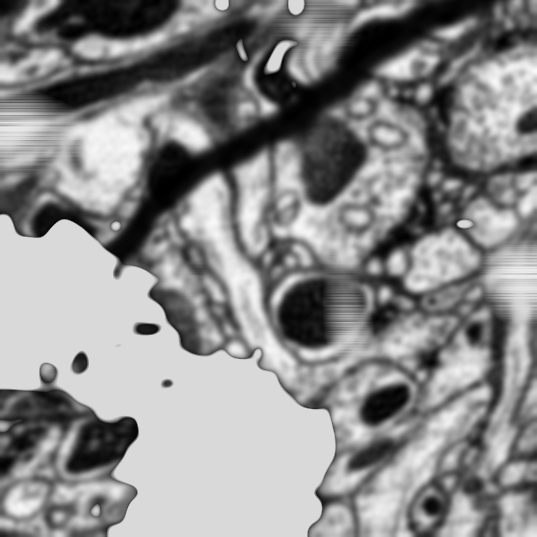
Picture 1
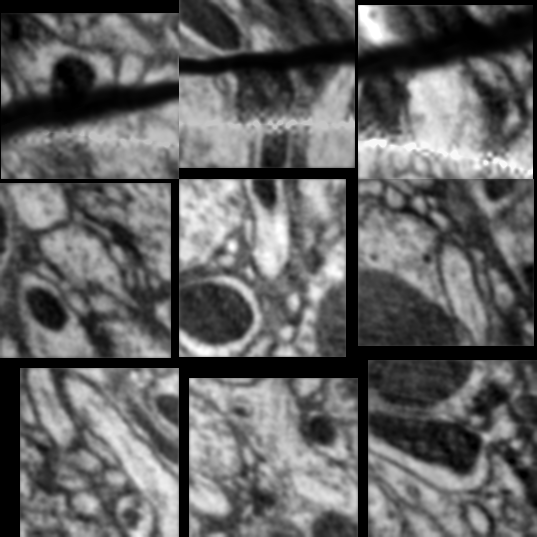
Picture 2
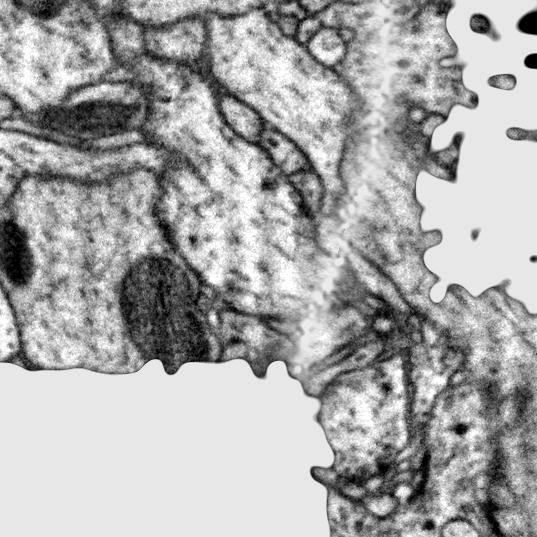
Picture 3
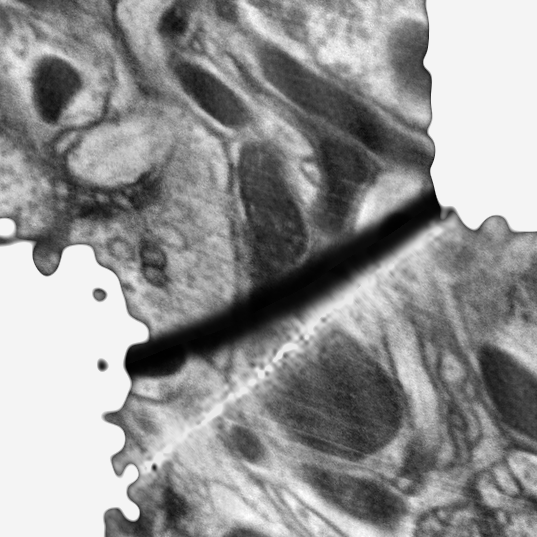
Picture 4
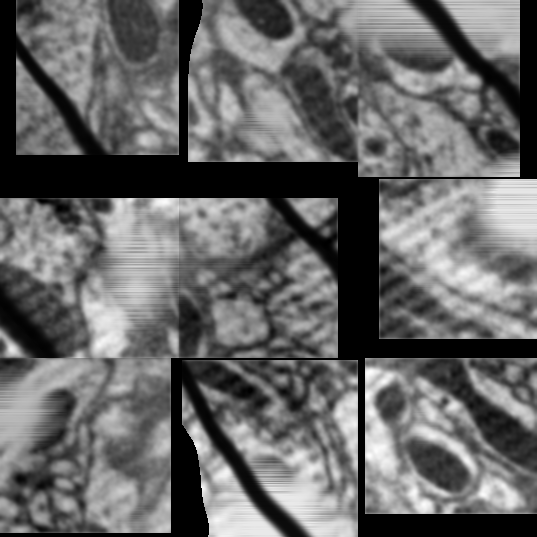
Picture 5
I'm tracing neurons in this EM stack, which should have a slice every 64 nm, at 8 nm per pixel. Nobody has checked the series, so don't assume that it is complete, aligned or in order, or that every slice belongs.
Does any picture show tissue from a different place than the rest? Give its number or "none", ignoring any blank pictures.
3

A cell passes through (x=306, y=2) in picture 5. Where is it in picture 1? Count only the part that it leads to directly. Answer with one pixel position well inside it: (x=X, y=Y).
(x=443, y=256)

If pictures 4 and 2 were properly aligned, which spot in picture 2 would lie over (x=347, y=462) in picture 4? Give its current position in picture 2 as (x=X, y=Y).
(x=422, y=410)

